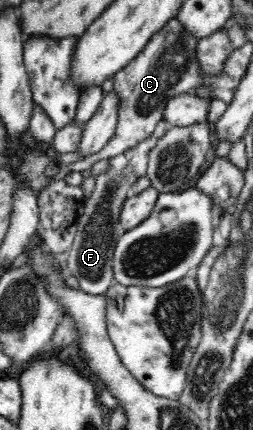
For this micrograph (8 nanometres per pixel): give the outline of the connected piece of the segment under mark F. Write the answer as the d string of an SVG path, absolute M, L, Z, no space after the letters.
M161 119L155 125L155 131L145 141L115 157L109 157L107 171L97 175L94 190L84 204L84 213L78 221L73 243L64 257L67 277L78 290L90 295L104 295L115 282L112 259L115 243L124 233L119 221L124 201L129 197L133 183L139 177L147 177L151 149L156 146L157 140L167 133L169 127L169 123Z

